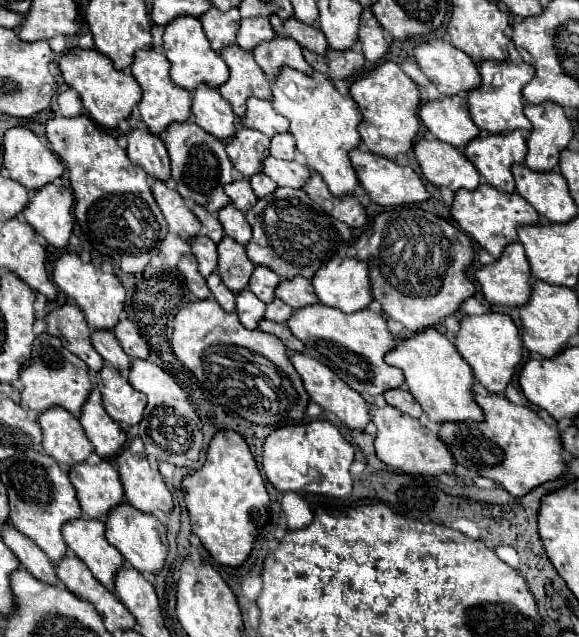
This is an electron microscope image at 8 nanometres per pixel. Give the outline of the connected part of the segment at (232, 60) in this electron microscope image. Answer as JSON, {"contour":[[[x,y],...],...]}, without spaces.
{"contour":[[[232,44],[220,50],[220,54],[230,68],[230,78],[218,88],[218,92],[222,94],[224,100],[230,102],[236,116],[244,114],[246,100],[250,96],[266,98],[266,100],[272,98],[268,76],[256,64],[252,52],[246,52],[244,48]]]}

